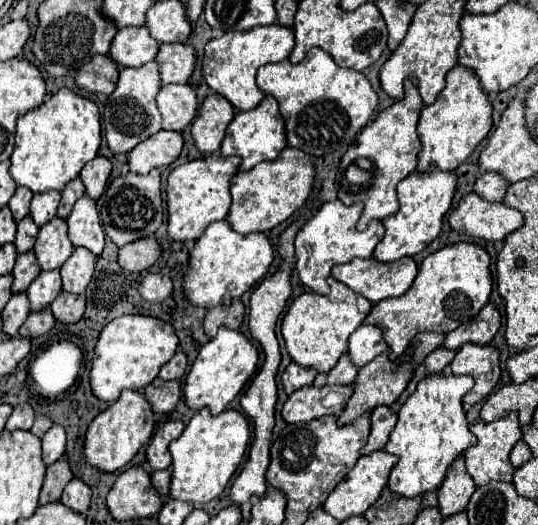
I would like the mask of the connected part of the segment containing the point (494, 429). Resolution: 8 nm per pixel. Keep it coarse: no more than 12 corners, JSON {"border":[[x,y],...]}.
{"border":[[518,413],[470,427],[466,469],[476,485],[512,481]]}

